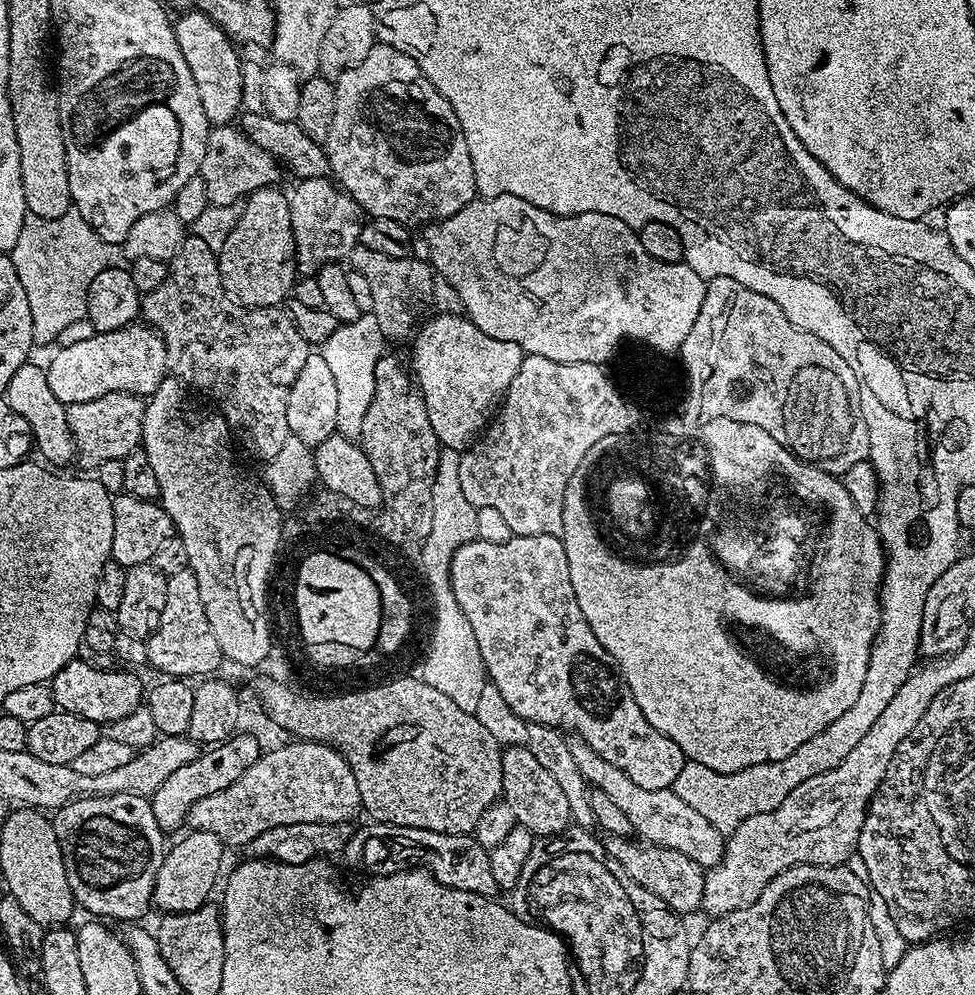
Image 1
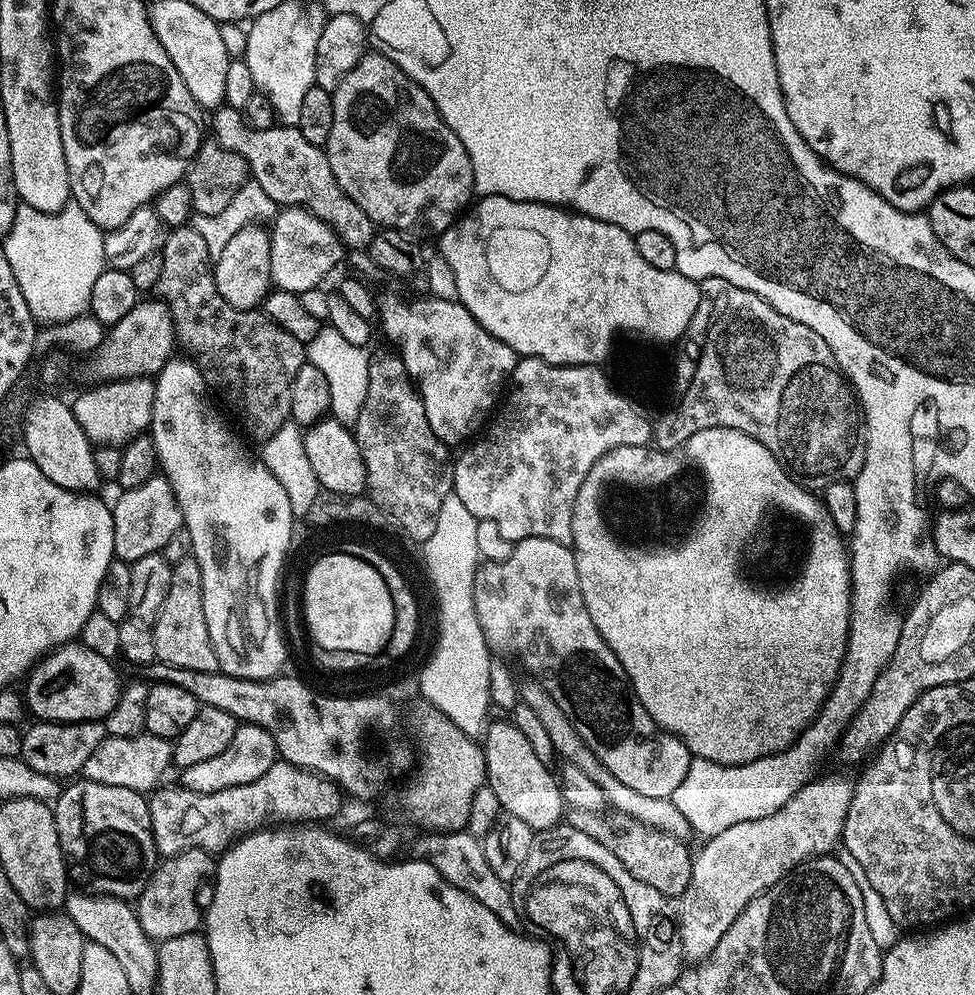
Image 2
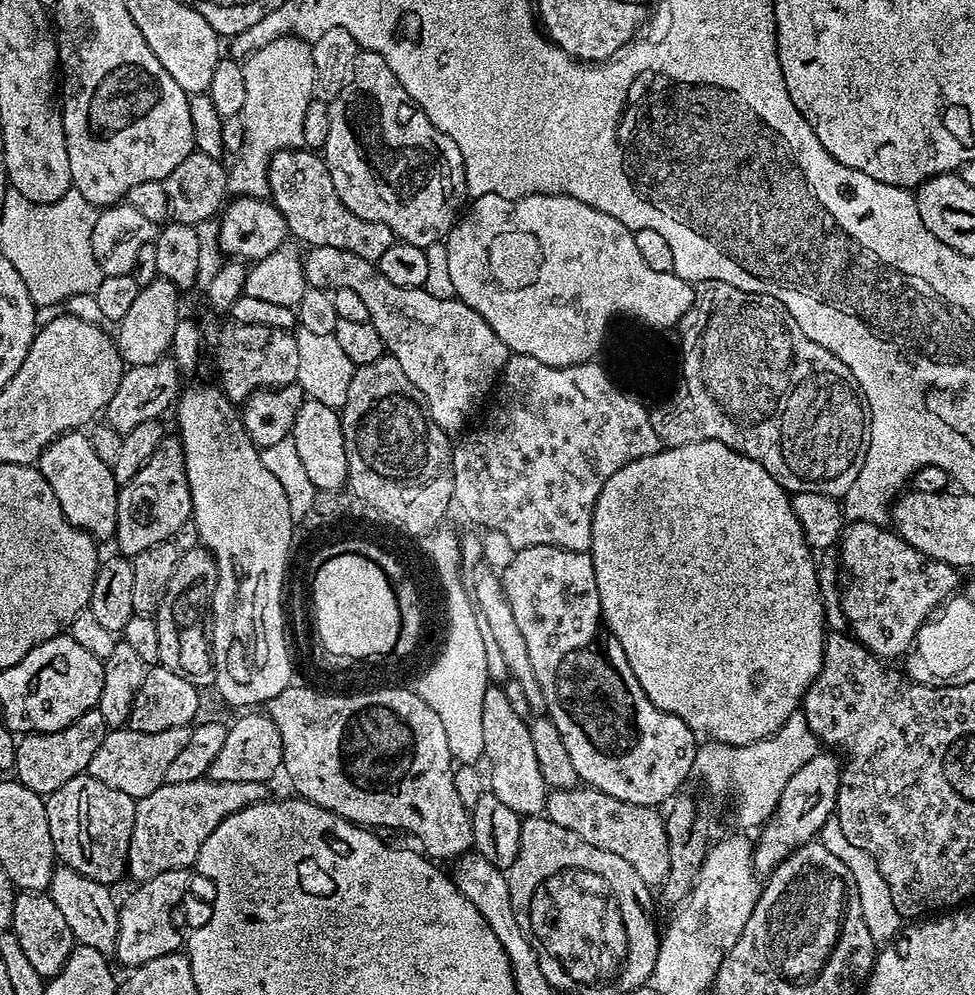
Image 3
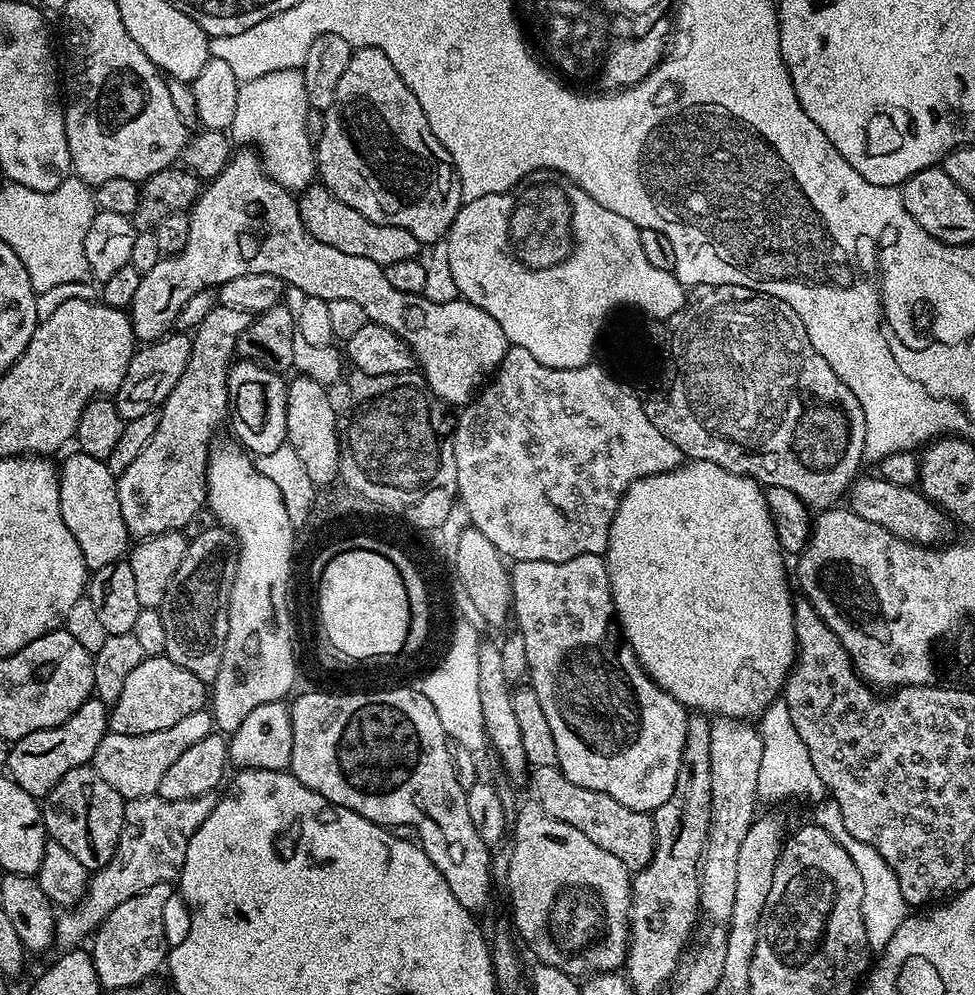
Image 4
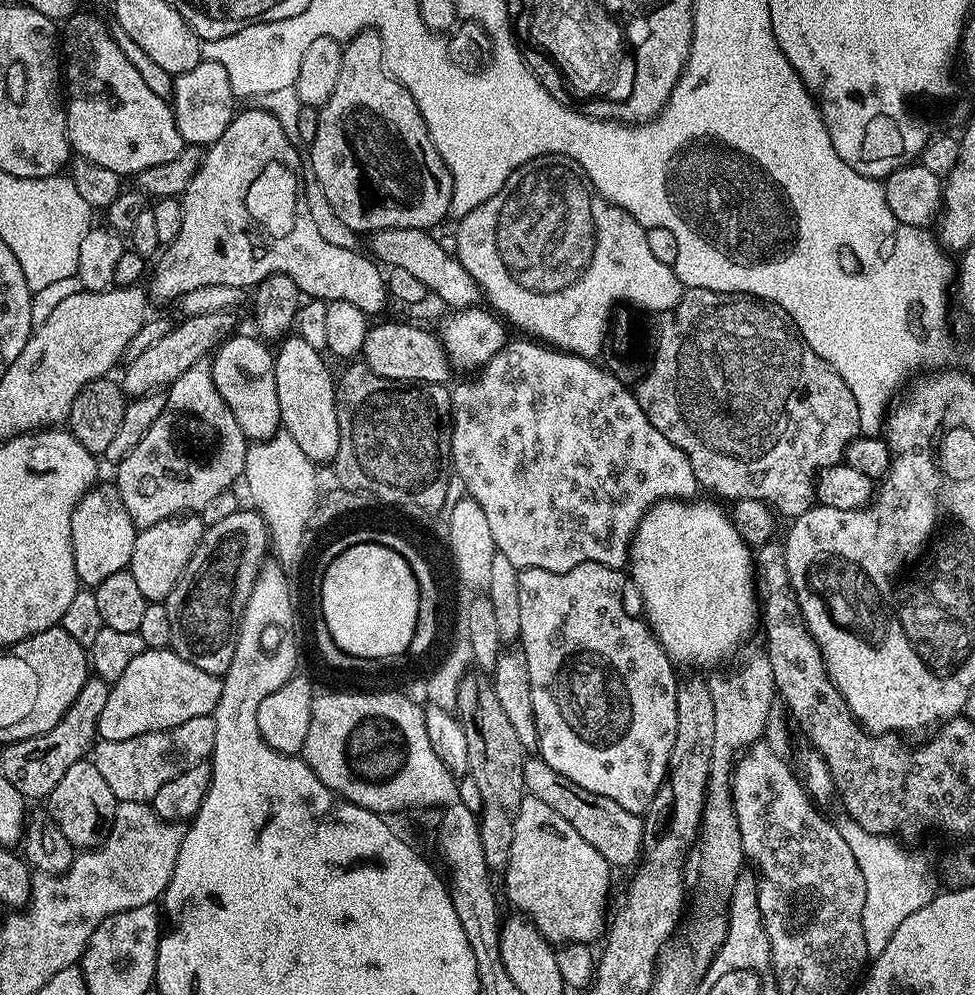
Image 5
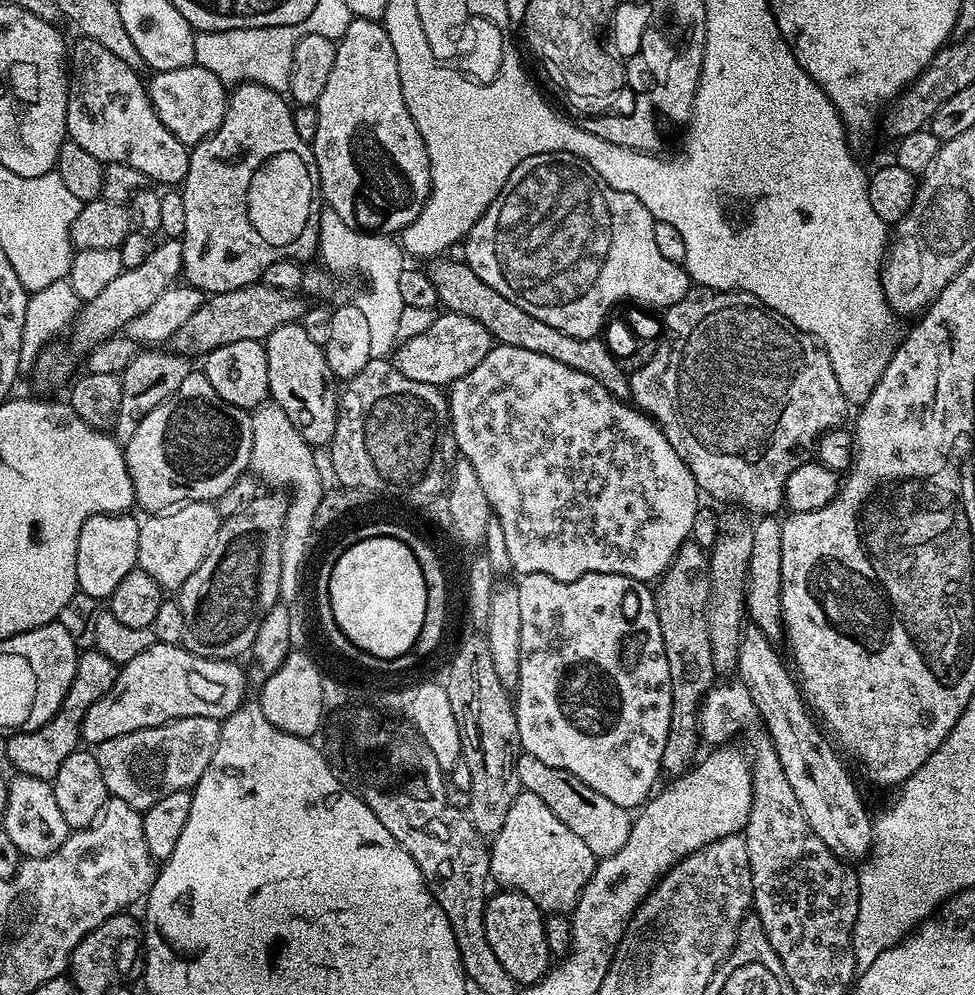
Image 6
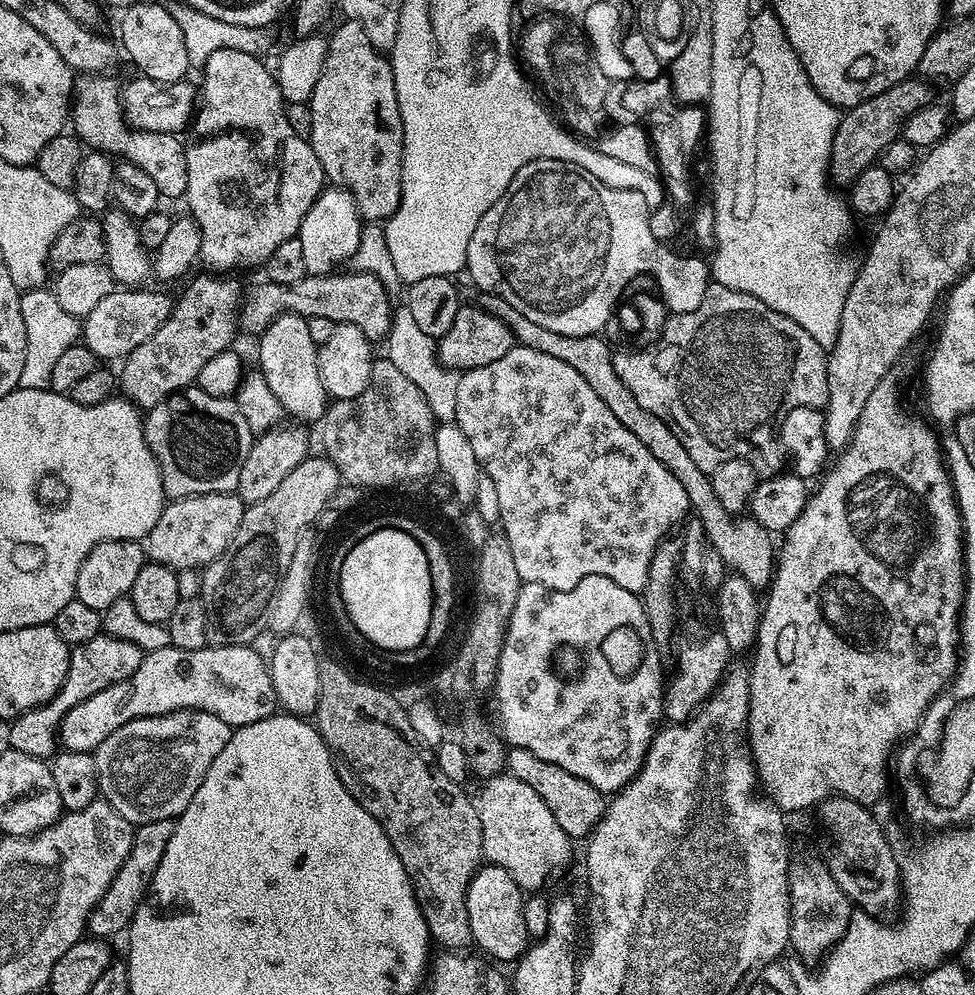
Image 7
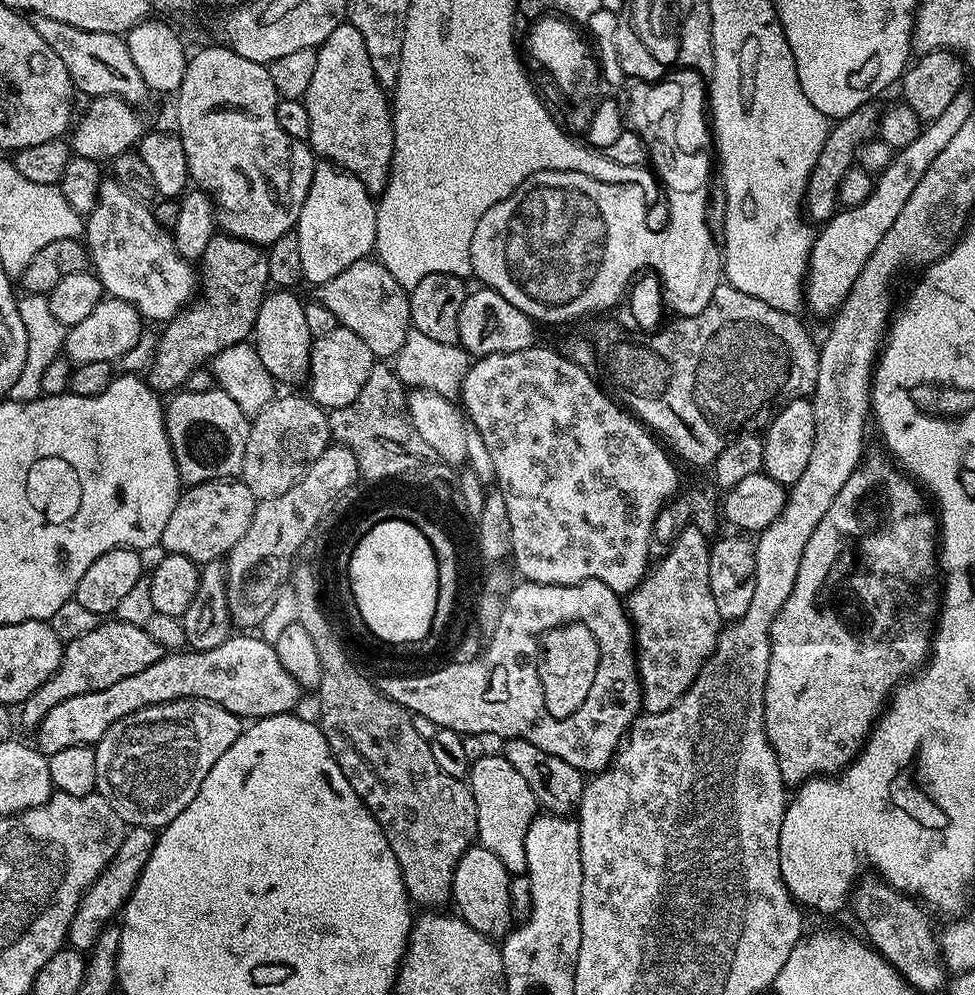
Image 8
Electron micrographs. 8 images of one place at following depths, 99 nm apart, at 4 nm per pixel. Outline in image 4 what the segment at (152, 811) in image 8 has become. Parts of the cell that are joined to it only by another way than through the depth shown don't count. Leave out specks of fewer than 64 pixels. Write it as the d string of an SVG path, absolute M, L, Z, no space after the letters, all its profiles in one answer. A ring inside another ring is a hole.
M201 710L182 718L182 722L170 726L170 730L158 730L154 734L114 734L109 732L98 742L98 750L94 750L91 767L102 778L118 790L125 801L137 800L143 796L155 796L158 782L166 775L169 768L185 750L194 746L201 738L206 738L214 730L211 711Z

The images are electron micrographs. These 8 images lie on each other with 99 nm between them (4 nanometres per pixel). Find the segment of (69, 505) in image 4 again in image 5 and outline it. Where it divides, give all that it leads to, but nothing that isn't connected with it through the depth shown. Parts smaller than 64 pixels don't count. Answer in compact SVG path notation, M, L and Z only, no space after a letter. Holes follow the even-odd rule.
M111 483L102 484L93 486L76 504L70 522L74 570L77 581L84 586L101 584L106 582L106 578L110 578L110 574L118 574L127 569L138 531L130 514L126 514L126 506L119 490Z

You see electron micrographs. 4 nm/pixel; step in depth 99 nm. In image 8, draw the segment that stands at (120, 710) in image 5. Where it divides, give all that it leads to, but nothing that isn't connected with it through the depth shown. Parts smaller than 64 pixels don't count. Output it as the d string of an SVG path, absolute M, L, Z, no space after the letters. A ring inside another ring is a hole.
M232 634L222 642L222 646L214 646L214 650L194 652L191 650L176 650L164 655L161 660L154 662L154 666L146 666L139 674L130 674L122 678L122 682L114 682L114 686L106 686L106 690L94 690L86 694L78 694L74 698L66 698L66 702L58 702L46 718L34 729L35 747L39 748L45 756L58 754L58 750L66 750L70 746L94 746L122 718L134 714L143 708L155 704L168 704L172 700L204 700L207 704L217 704L230 714L247 718L255 722L263 716L283 716L291 713L292 708L300 700L302 689L292 677L282 670L278 662L276 649L256 634Z

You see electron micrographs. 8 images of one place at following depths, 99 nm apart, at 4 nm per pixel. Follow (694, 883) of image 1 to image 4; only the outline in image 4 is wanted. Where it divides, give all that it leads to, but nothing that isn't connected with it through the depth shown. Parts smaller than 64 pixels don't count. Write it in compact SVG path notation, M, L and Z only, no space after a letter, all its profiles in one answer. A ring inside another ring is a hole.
M557 766L532 768L527 773L527 782L528 792L532 795L529 796L531 803L542 806L542 810L546 810L550 818L558 822L566 822L566 826L574 826L574 830L582 830L582 834L586 834L586 838L590 838L594 846L602 846L606 854L614 854L614 858L618 858L618 862L622 862L622 866L626 866L629 873L640 872L648 865L654 854L654 822L649 813L630 810L630 806L622 806L622 802L614 802L610 794L602 794L598 790L586 790L586 786L577 786L575 782L570 782L570 778L561 774Z

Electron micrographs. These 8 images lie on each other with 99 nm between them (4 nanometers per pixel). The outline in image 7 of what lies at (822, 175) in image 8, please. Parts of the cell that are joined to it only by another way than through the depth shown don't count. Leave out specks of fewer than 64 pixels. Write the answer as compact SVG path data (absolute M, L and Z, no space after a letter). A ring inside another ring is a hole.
M909 78L882 90L882 94L874 94L847 109L834 130L828 159L831 179L848 186L858 178L858 174L862 174L862 170L873 167L886 146L890 146L890 142L901 135L905 120L909 120L918 109L933 103L934 97L927 87L931 88L923 79Z

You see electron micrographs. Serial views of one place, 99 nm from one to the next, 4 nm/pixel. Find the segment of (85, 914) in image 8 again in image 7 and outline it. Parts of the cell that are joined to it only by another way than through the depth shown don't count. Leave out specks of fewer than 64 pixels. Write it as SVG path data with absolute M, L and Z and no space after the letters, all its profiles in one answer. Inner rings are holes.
M159 820L149 824L141 824L132 833L130 854L126 854L126 862L118 870L114 882L102 894L98 906L90 914L86 929L89 937L105 942L111 941L111 936L127 933L132 927L132 919L140 903L148 895L148 888L152 884L154 874L162 862L162 854L166 854L166 846L176 829L172 820Z

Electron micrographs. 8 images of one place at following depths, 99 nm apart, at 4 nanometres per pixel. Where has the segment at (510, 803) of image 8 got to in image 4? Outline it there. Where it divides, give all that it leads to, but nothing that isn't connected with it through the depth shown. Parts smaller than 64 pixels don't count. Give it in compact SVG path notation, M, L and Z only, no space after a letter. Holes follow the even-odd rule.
M525 802L524 805L521 806L520 809L517 810L516 816L514 812L514 823L510 828L510 840L512 836L512 846L510 845L510 853L511 856L509 858L509 878L508 885L506 887L506 894L508 894L509 898L512 899L512 914L510 913L511 923L514 925L515 935L519 937L522 941L524 939L524 944L529 948L530 951L533 952L537 957L535 958L539 963L545 964L546 966L554 966L558 970L562 970L567 974L567 976L571 976L573 978L587 978L589 976L594 976L598 972L614 972L617 971L623 965L624 960L628 956L628 911L632 908L632 882L622 882L622 878L627 878L630 875L628 868L626 866L622 866L622 862L618 862L618 858L614 858L614 854L606 854L606 850L602 850L602 846L594 846L594 842L590 842L590 838L586 838L586 834L582 834L582 830L574 830L574 826L566 826L566 822L558 822L554 818L550 818L550 814L546 814L546 810L542 810L542 806L538 806L537 804L531 802ZM558 886L596 886L596 888L600 888L602 890L602 894L604 894L604 900L606 900L606 906L608 908L582 908L582 904L578 904L578 906L574 906L574 904L568 904L568 908L566 908L566 904L564 904L564 908L560 908L560 906L556 906L552 900L556 900L556 890L558 890Z

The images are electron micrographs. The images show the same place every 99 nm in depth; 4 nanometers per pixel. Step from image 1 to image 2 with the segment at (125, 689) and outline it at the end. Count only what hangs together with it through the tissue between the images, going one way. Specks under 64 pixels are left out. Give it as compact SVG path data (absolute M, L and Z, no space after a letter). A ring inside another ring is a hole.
M64 644L45 656L26 677L22 692L30 701L31 715L33 712L40 722L81 724L83 720L103 721L110 710L114 710L122 691L122 679L116 673L116 666L113 661L102 658L102 654L94 654L94 650L85 644Z

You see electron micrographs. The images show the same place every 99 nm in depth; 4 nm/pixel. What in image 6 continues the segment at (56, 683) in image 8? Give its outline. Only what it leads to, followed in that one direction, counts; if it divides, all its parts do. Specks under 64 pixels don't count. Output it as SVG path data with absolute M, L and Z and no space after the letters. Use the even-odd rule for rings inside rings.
M84 650L77 655L74 682L62 702L62 706L38 730L33 732L17 732L7 737L6 760L16 767L15 771L21 776L33 776L51 781L58 774L58 766L70 758L70 754L81 747L80 731L86 718L86 710L98 702L114 686L118 665L106 654L95 650Z

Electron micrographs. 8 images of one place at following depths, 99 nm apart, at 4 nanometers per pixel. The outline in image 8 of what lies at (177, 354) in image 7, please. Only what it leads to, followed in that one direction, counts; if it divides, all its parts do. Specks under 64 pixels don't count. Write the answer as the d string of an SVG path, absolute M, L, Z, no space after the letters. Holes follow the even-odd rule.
M213 234L204 251L203 264L202 296L204 292L204 301L201 304L193 303L173 320L167 321L163 325L164 333L161 334L160 341L155 341L152 358L146 369L146 382L157 393L172 394L183 389L187 385L184 383L191 378L195 368L200 368L203 364L205 367L224 348L233 348L235 344L245 343L253 335L258 310L269 291L268 258L265 249L259 244L239 240L237 236Z

